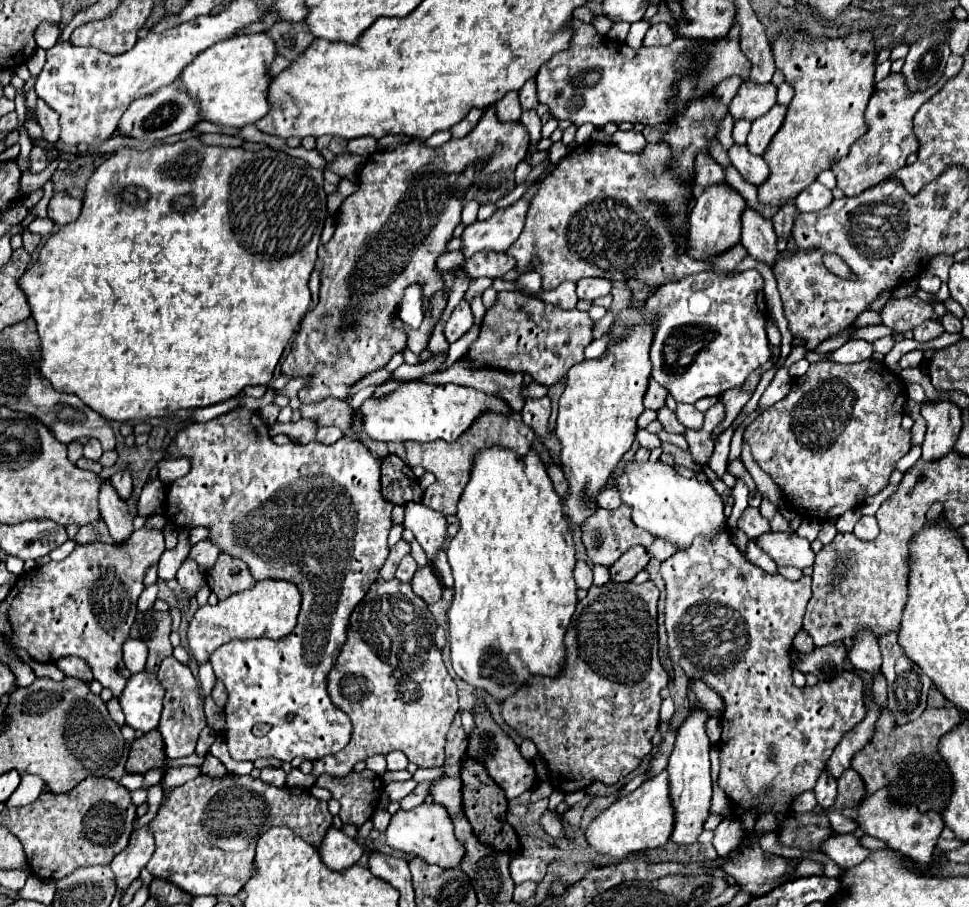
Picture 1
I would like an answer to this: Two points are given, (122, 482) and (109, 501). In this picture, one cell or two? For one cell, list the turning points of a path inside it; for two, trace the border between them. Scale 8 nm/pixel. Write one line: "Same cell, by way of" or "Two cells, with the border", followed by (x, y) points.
Two cells, with the border (109, 479), (112, 482), (112, 487), (114, 487), (116, 493), (120, 496), (120, 499), (123, 499), (126, 502)

